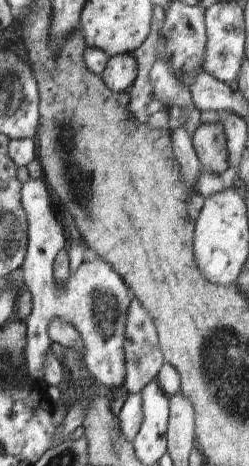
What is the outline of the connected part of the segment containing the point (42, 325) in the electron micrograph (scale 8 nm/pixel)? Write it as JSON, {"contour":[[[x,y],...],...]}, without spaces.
{"contour":[[[37,178],[37,180],[29,179],[25,184],[22,184],[22,208],[27,216],[28,223],[28,246],[22,263],[21,274],[22,287],[26,288],[32,297],[31,313],[26,319],[26,348],[24,351],[25,366],[29,378],[35,382],[44,382],[44,361],[45,352],[48,347],[47,331],[53,320],[61,320],[65,323],[70,323],[81,336],[84,343],[84,352],[82,353],[82,360],[87,374],[100,385],[112,389],[119,389],[125,380],[125,355],[124,343],[126,335],[126,321],[130,303],[134,296],[130,293],[130,289],[125,286],[125,282],[119,278],[119,274],[101,258],[95,260],[87,260],[83,262],[77,272],[73,272],[65,285],[57,285],[53,281],[53,264],[59,246],[65,236],[64,222],[59,222],[55,212],[51,210],[51,200],[49,200],[49,190],[45,186],[44,178]]]}

